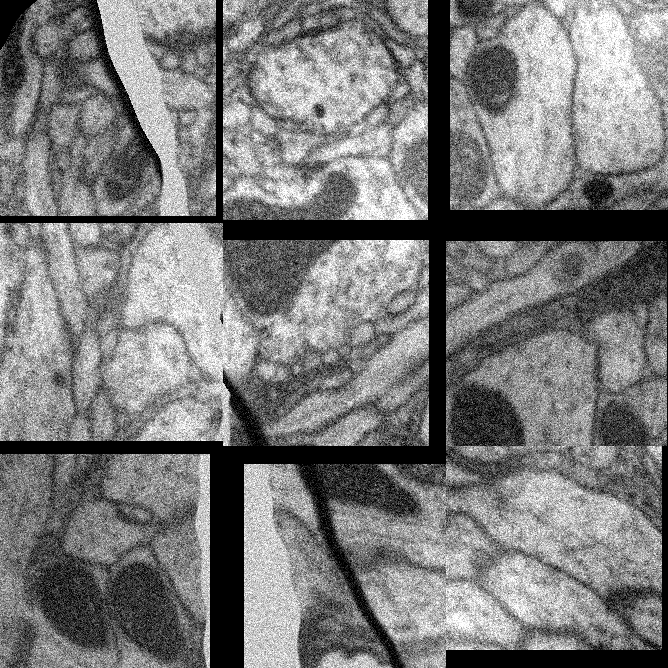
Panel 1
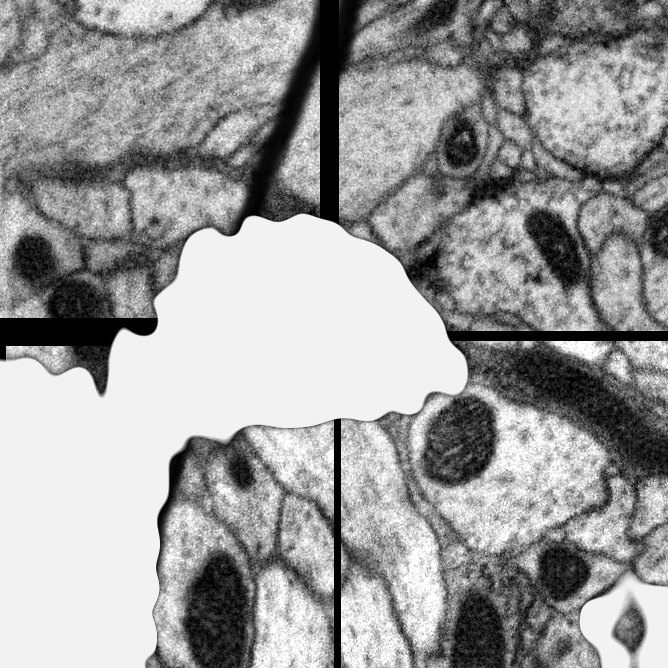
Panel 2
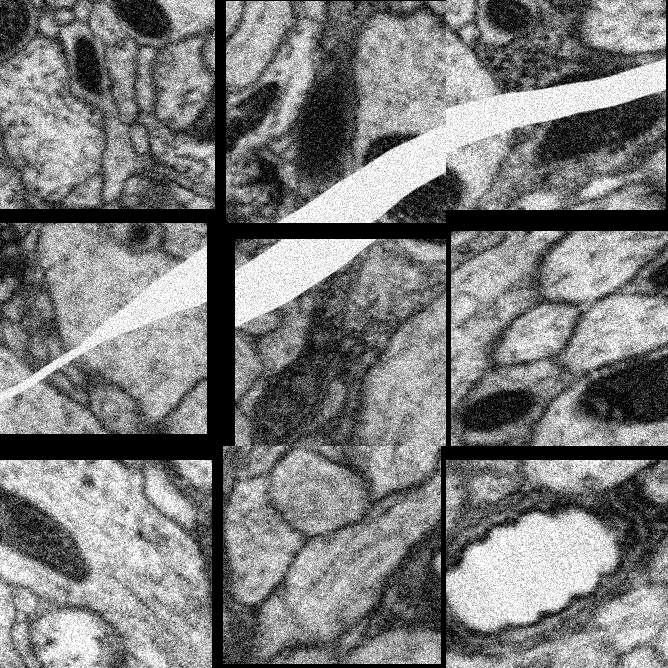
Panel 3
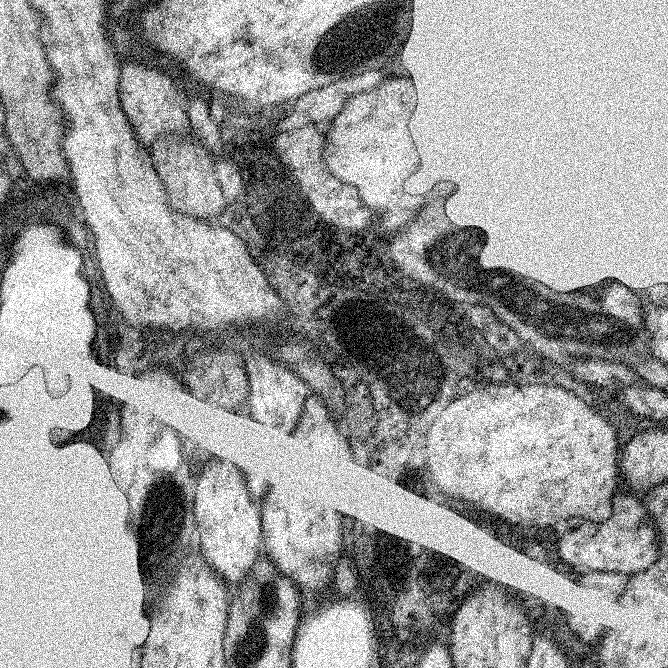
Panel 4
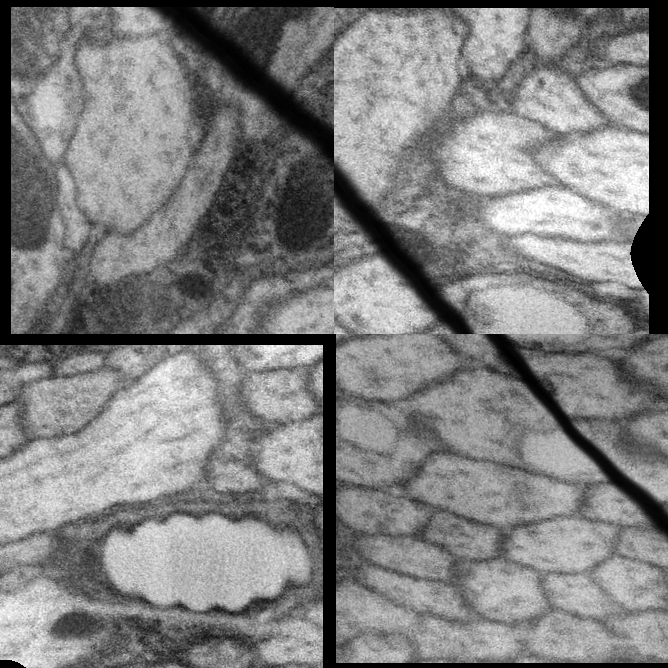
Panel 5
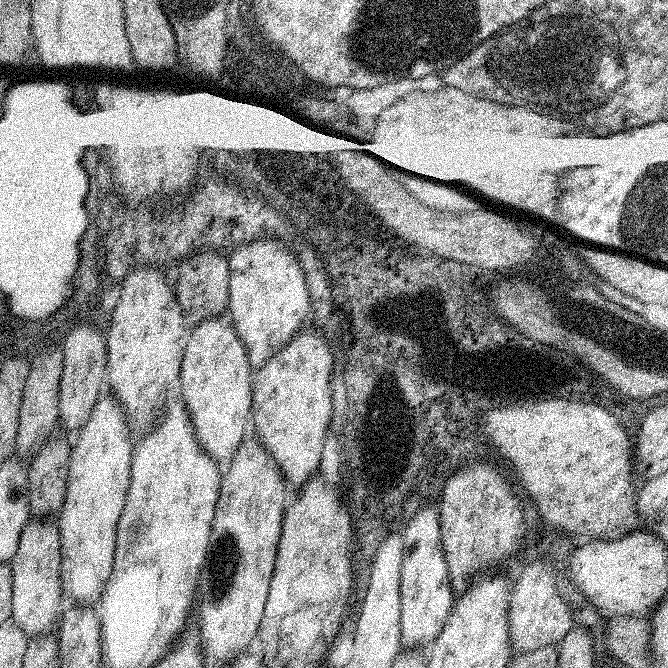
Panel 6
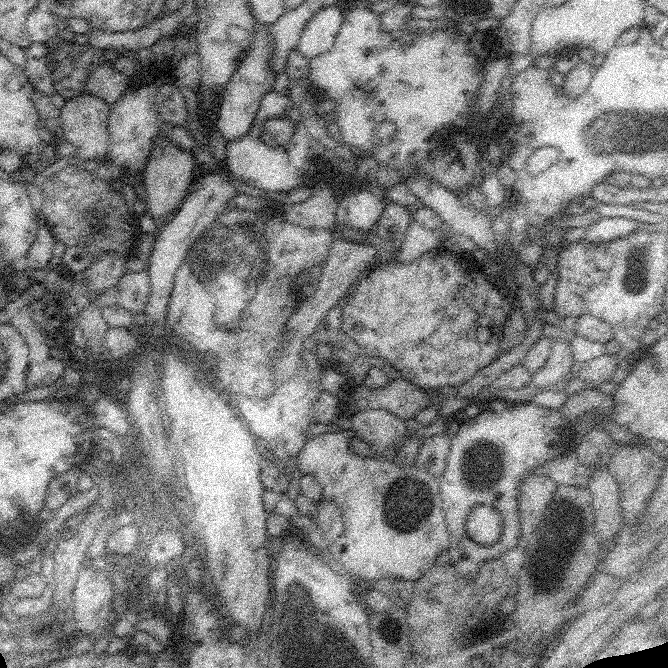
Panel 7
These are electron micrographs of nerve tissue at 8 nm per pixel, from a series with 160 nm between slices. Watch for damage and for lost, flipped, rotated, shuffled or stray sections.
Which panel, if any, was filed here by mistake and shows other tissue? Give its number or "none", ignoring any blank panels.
7

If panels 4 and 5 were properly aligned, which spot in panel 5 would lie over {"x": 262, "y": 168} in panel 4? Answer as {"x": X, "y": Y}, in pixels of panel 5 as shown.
{"x": 124, "y": 320}

